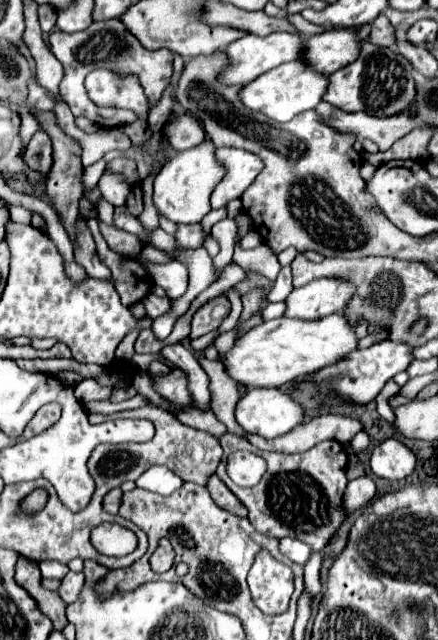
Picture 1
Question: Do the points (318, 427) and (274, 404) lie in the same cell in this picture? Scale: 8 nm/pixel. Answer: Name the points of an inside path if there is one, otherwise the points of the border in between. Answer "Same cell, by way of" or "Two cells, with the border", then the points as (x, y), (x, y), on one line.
Two cells, with the border (247, 434), (256, 434), (266, 439), (274, 439), (274, 437), (284, 436), (290, 429), (295, 429), (302, 422)

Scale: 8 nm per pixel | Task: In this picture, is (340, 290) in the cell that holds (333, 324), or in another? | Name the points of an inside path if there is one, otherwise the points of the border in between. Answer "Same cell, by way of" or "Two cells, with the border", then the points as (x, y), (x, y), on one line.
Two cells, with the border (284, 316), (289, 318), (296, 318), (299, 320), (315, 321), (317, 320), (317, 318), (324, 318), (327, 317), (329, 314), (342, 312)

